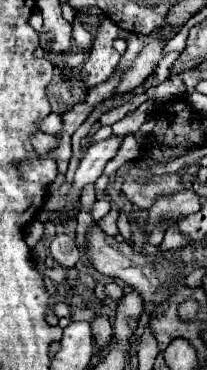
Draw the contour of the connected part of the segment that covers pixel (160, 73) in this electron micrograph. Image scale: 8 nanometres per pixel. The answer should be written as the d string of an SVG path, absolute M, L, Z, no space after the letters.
M172 52L166 55L158 64L155 74L153 86L156 86L166 80L170 75L170 65L172 65L175 60L179 57L179 53Z

